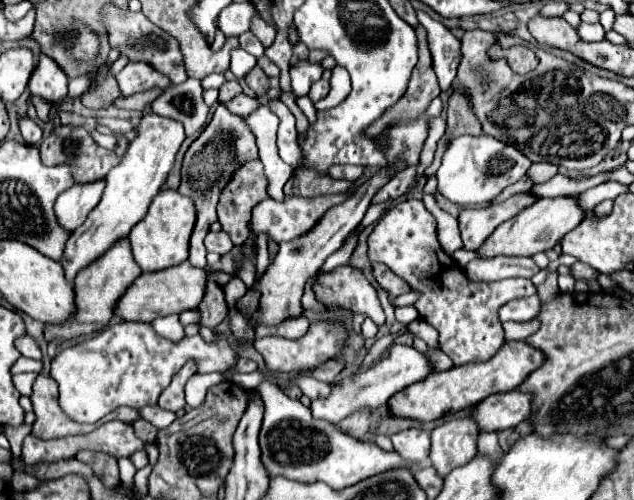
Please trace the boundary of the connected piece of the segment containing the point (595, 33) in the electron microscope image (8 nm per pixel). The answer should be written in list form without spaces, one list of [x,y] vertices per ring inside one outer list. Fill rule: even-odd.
[[[581,22],[579,28],[577,28],[577,34],[585,42],[599,42],[599,40],[605,38],[605,30],[603,30],[601,24],[585,24],[585,22]]]

